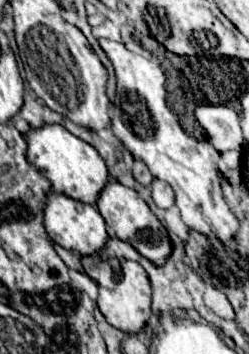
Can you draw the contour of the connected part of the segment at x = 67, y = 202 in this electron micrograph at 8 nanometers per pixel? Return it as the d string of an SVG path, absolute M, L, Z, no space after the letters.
M49 195L47 197L47 209L45 209L45 229L49 237L61 245L63 249L69 249L77 253L79 257L89 257L97 255L99 249L105 247L109 241L109 233L105 227L105 221L101 213L97 211L95 205L87 205L81 201L73 201L71 197L65 195Z

